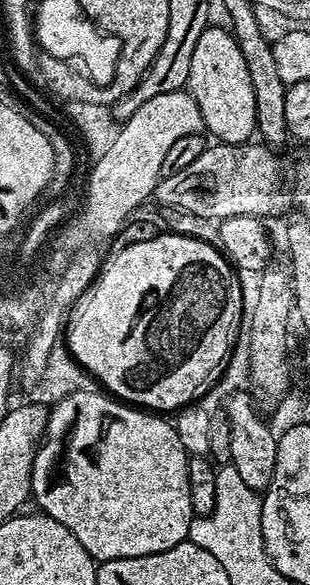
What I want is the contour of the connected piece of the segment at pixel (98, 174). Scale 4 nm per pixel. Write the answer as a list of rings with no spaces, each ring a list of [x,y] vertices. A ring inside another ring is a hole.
[[[186,89],[157,93],[157,97],[145,101],[133,117],[122,120],[113,145],[103,157],[94,160],[95,168],[86,180],[85,202],[81,207],[83,216],[79,219],[84,233],[104,237],[117,234],[123,224],[142,208],[139,206],[154,196],[155,187],[164,174],[163,162],[165,153],[169,153],[169,145],[203,130],[201,109],[197,109],[197,101]]]

